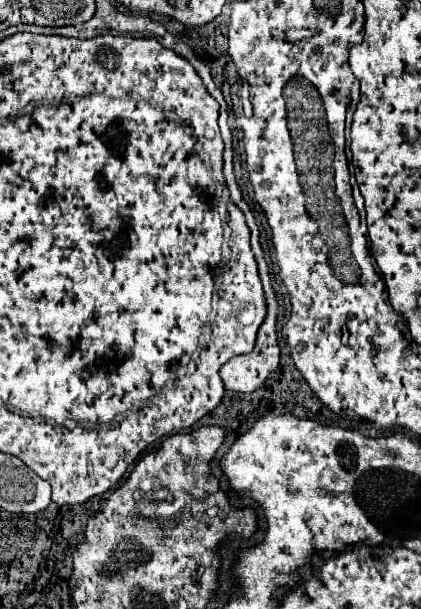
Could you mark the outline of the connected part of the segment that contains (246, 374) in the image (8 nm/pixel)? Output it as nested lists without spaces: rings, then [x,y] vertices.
[[[223,155],[225,159],[225,167],[223,167],[223,173],[225,173],[225,181],[227,181],[227,187],[229,187],[229,193],[231,193],[231,201],[243,211],[245,219],[247,219],[247,225],[251,229],[251,247],[253,247],[253,253],[255,253],[255,259],[259,263],[259,277],[261,277],[261,285],[263,285],[263,291],[265,291],[265,299],[267,299],[267,315],[265,315],[265,321],[261,323],[259,327],[259,333],[257,333],[257,341],[255,341],[255,349],[247,355],[237,355],[233,359],[229,359],[223,367],[221,367],[221,379],[223,379],[223,385],[227,391],[237,391],[237,393],[253,393],[259,385],[265,383],[265,379],[269,377],[271,371],[277,369],[279,365],[279,345],[277,345],[277,335],[275,335],[275,319],[277,319],[277,295],[271,287],[271,281],[269,281],[269,267],[265,263],[265,257],[263,257],[263,251],[261,251],[261,245],[259,245],[259,227],[255,225],[255,219],[253,219],[253,213],[249,209],[249,205],[243,201],[241,197],[241,189],[237,185],[237,179],[233,175],[233,155]]]

